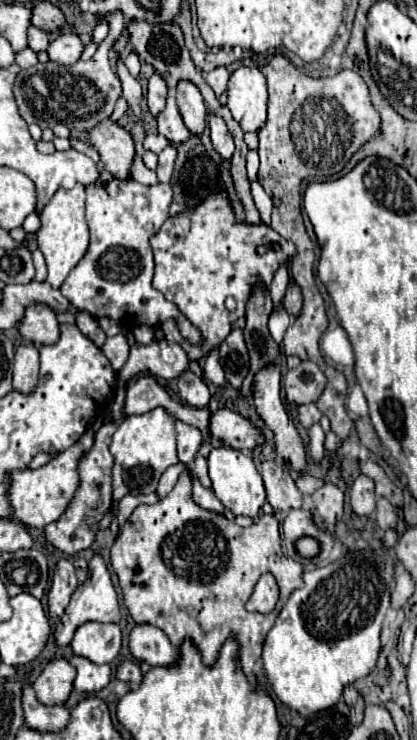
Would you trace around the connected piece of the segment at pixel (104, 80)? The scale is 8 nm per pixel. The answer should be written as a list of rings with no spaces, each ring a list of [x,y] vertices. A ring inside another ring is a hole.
[[[121,10],[97,14],[97,18],[109,24],[109,34],[101,42],[93,58],[89,58],[87,62],[79,60],[73,66],[53,64],[51,60],[45,64],[37,62],[35,66],[21,70],[17,74],[13,84],[13,94],[15,94],[19,114],[27,124],[37,124],[41,130],[53,128],[55,124],[65,124],[69,130],[85,132],[93,128],[93,124],[99,124],[103,118],[111,116],[113,106],[121,96],[121,82],[109,66],[108,54],[119,32],[125,26],[125,18]]]

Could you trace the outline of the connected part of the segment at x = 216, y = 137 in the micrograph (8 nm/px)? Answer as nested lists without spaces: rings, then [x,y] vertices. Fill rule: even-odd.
[[[211,116],[209,118],[209,130],[211,130],[211,140],[213,140],[213,148],[223,156],[223,158],[231,158],[233,154],[233,138],[225,126],[225,122],[219,116]]]

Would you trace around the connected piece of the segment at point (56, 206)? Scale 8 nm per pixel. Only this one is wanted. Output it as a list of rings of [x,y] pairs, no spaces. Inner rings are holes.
[[[75,184],[71,190],[57,190],[51,202],[39,212],[39,218],[41,228],[37,230],[37,244],[47,262],[47,282],[53,284],[53,288],[59,288],[89,246],[89,228],[85,220],[85,186]]]

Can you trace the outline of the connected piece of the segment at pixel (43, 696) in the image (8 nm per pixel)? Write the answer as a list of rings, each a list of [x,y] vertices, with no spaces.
[[[57,658],[43,668],[39,678],[33,682],[33,688],[41,704],[55,706],[65,704],[73,690],[73,680],[75,668],[65,658]]]

